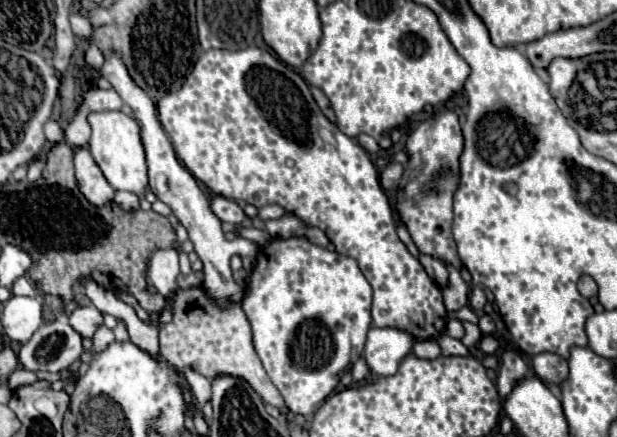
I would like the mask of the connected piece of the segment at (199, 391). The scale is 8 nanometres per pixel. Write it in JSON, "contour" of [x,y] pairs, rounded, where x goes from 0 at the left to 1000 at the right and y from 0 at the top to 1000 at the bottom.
{"contour":[[[303,838],[300,847],[293,847],[300,874],[306,879],[316,915],[319,915],[319,929],[332,929],[332,920],[339,920],[342,911],[342,874],[339,865],[332,865],[329,856],[319,856],[319,847],[313,847],[310,838]]]}

